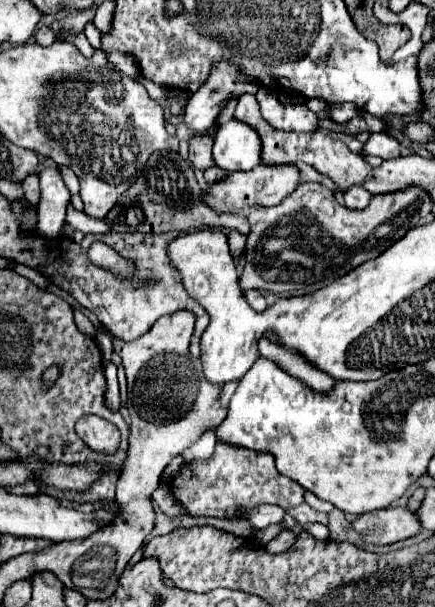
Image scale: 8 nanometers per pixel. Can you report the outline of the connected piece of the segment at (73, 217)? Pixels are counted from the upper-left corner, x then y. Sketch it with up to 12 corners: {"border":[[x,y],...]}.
{"border":[[73,206],[67,208],[67,222],[83,234],[111,232],[101,220],[87,218]]}

